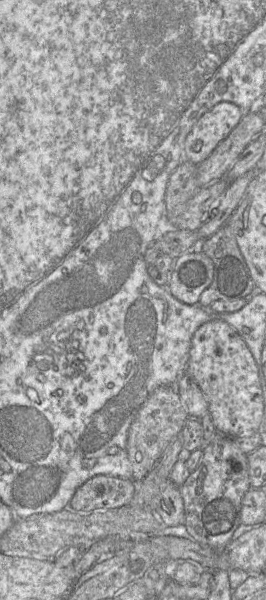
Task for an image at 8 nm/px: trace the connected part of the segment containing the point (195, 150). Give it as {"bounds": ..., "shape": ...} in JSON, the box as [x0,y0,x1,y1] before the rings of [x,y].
{"bounds":[184,102,245,164],"shape":[[[221,102],[193,126],[184,143],[186,161],[200,164],[238,125],[245,111],[231,102]]]}

